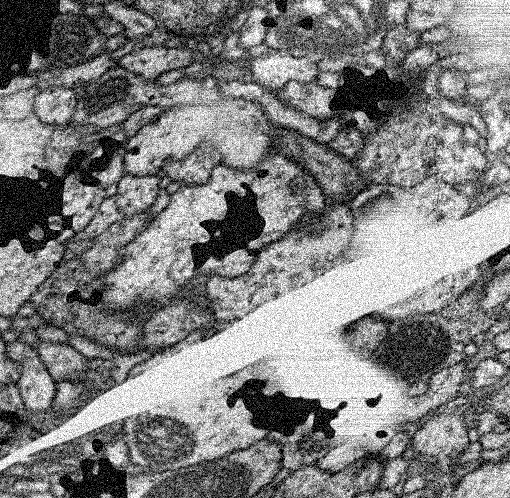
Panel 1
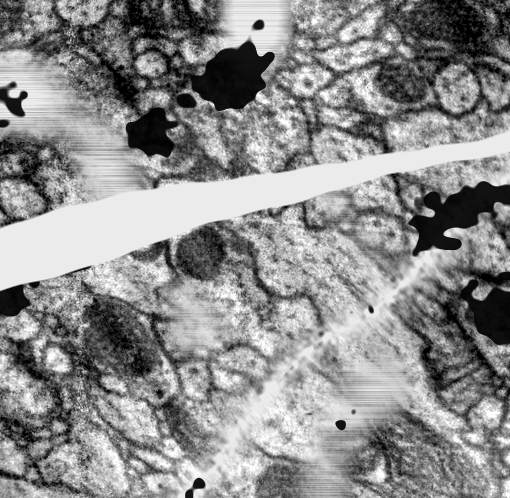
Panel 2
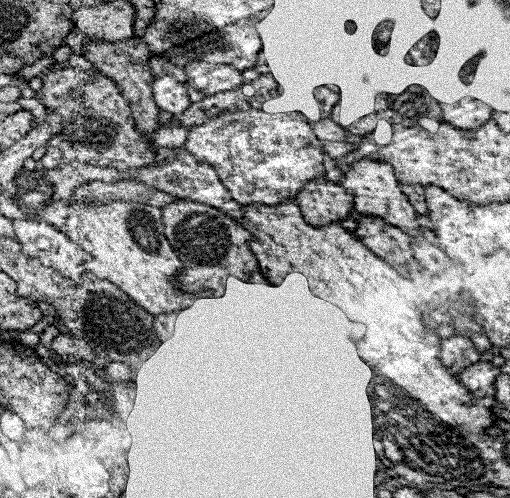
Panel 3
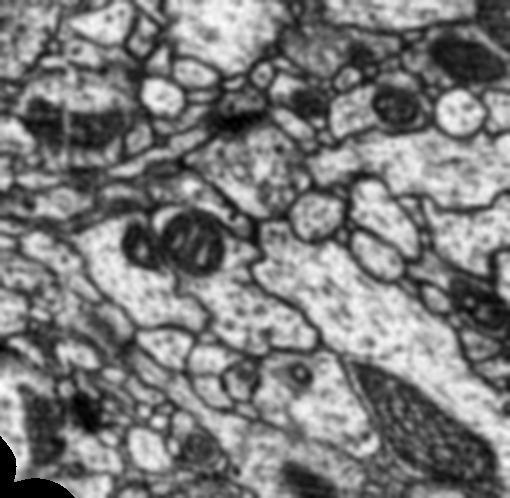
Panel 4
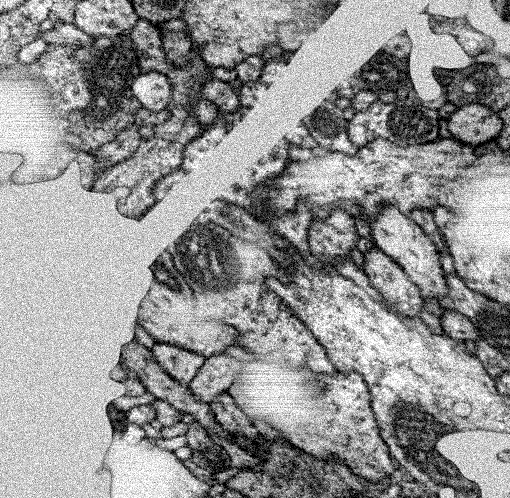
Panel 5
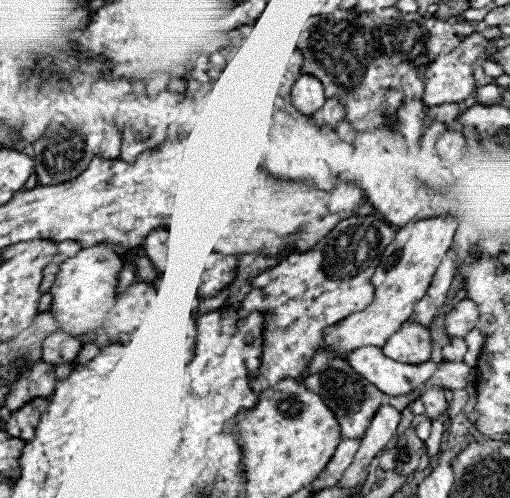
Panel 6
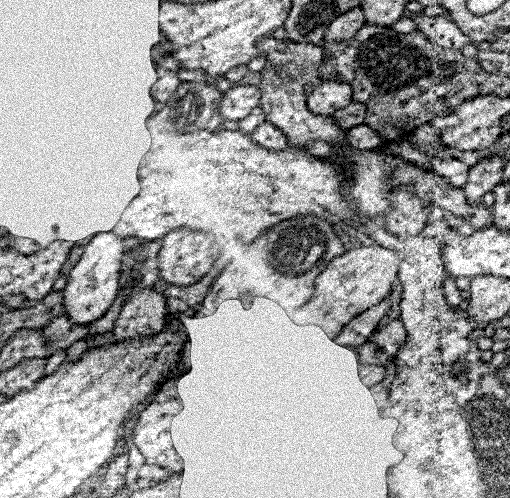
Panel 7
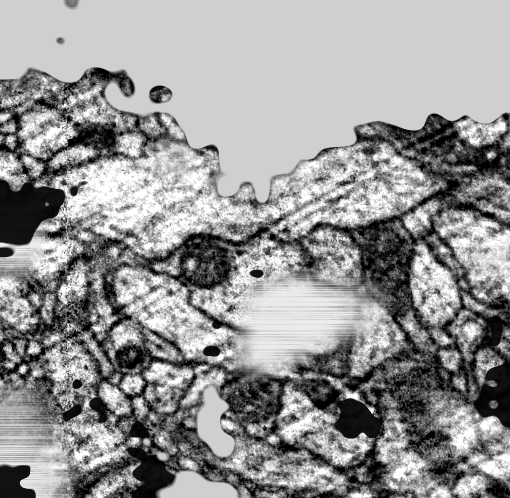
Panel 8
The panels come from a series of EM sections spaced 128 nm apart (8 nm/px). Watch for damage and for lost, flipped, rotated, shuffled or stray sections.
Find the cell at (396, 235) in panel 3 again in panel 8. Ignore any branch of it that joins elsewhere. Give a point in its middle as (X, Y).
(375, 338)

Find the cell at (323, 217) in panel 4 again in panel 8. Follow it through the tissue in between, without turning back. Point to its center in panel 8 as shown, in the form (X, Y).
(335, 259)

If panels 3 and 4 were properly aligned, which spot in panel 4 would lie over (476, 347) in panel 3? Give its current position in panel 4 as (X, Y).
(488, 343)

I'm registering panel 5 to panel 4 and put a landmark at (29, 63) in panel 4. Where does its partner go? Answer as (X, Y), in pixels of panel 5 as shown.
(19, 54)

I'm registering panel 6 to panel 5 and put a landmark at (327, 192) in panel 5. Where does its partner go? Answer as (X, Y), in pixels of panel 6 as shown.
(163, 193)

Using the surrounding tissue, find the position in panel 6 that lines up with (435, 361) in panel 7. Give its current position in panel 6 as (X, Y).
(506, 322)

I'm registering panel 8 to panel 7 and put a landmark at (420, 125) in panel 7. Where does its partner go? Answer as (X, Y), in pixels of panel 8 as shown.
(82, 135)

